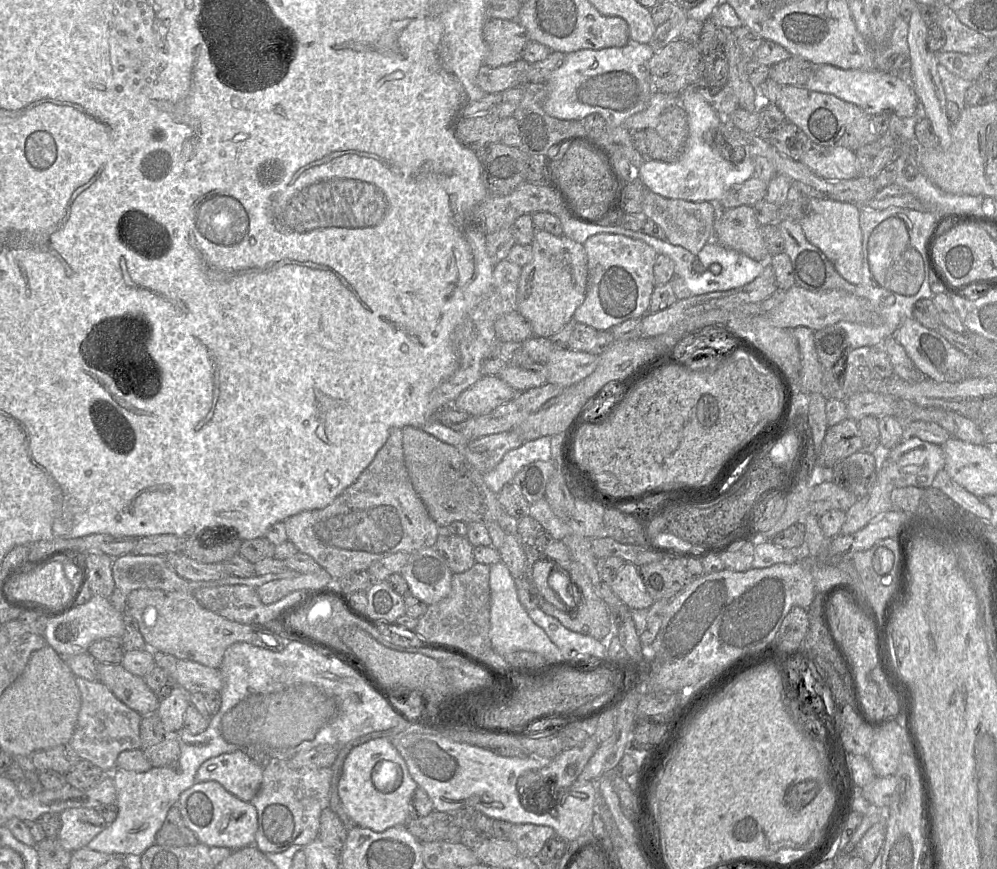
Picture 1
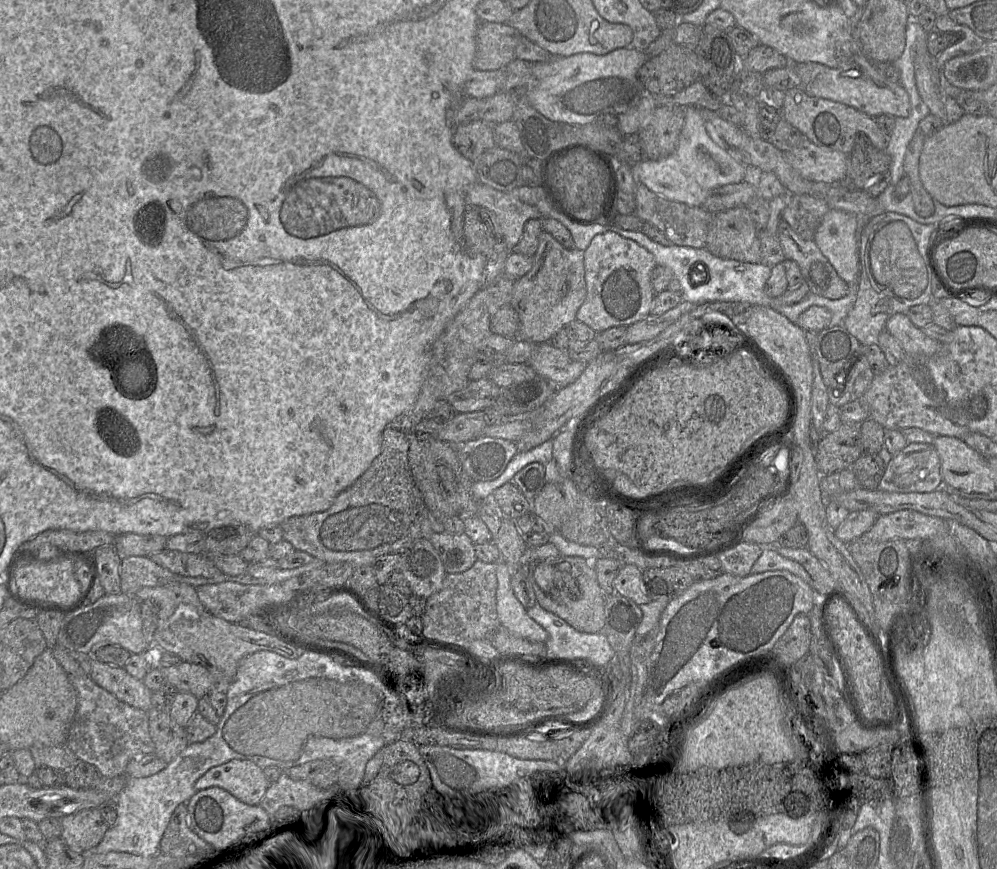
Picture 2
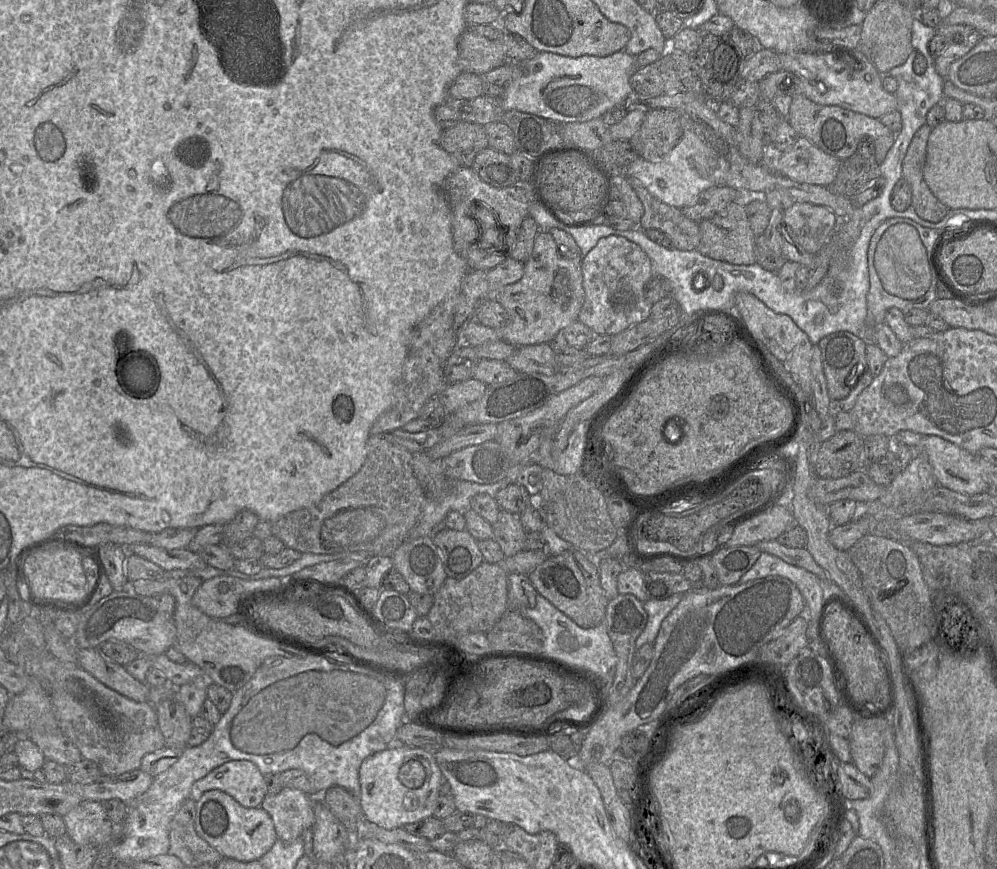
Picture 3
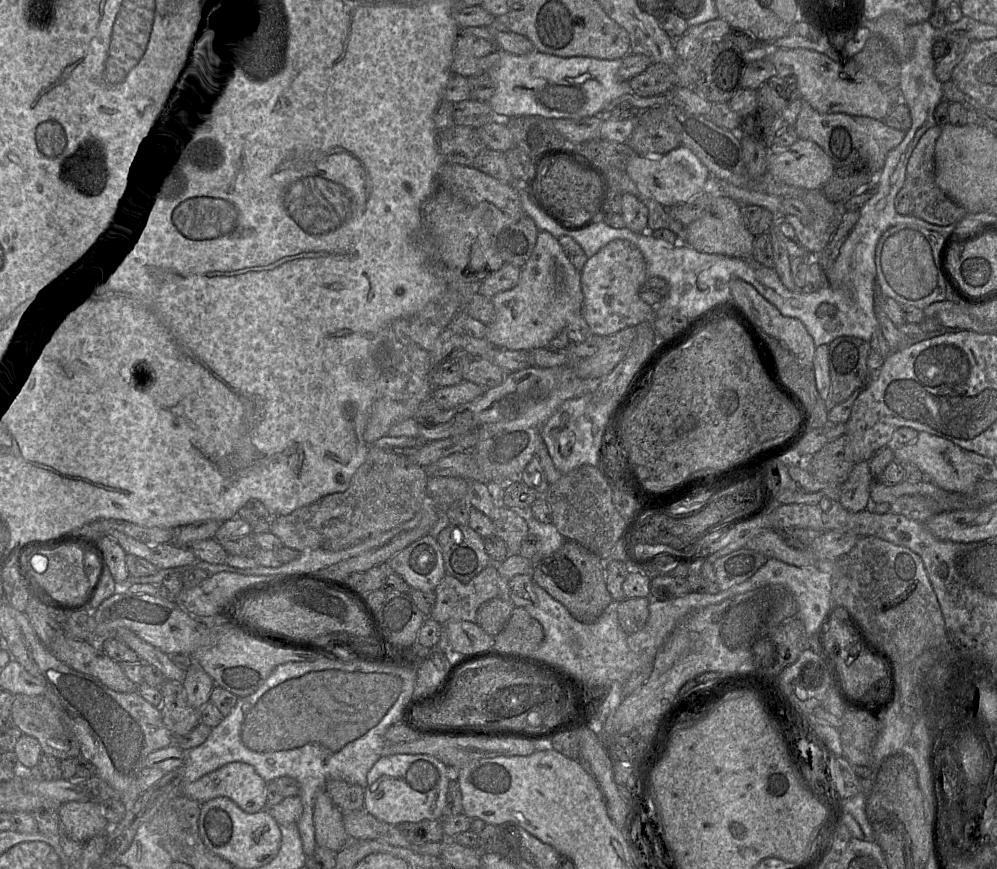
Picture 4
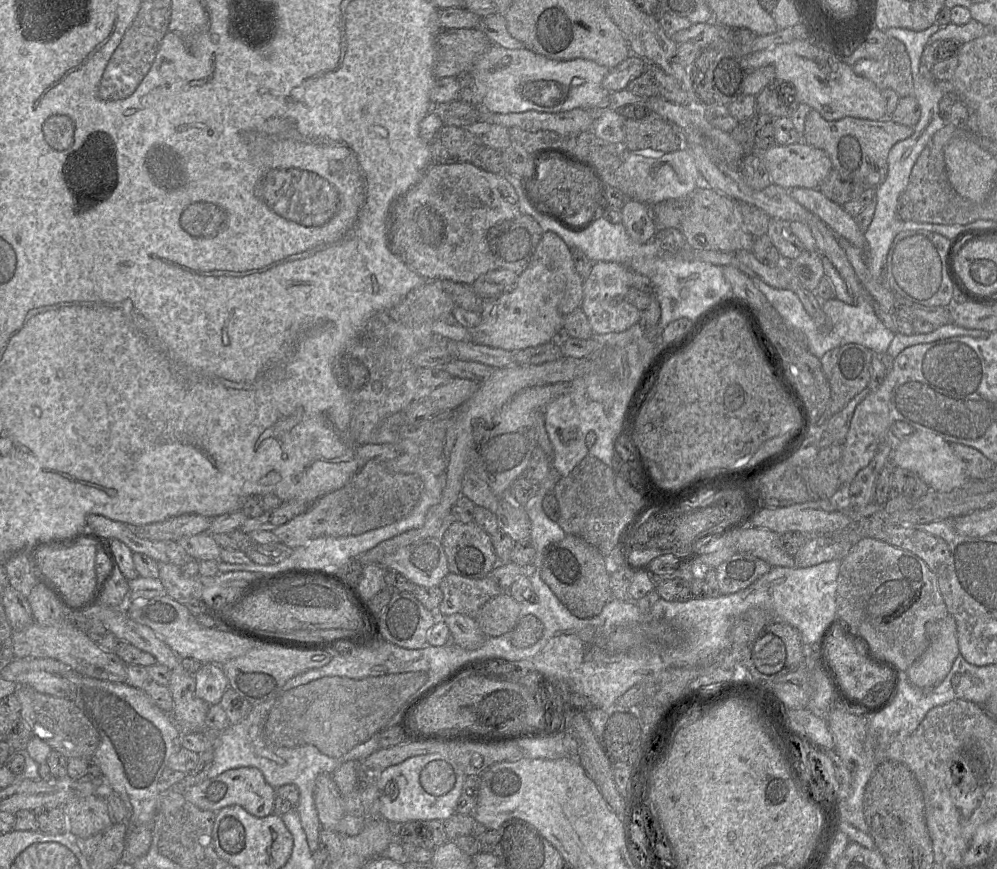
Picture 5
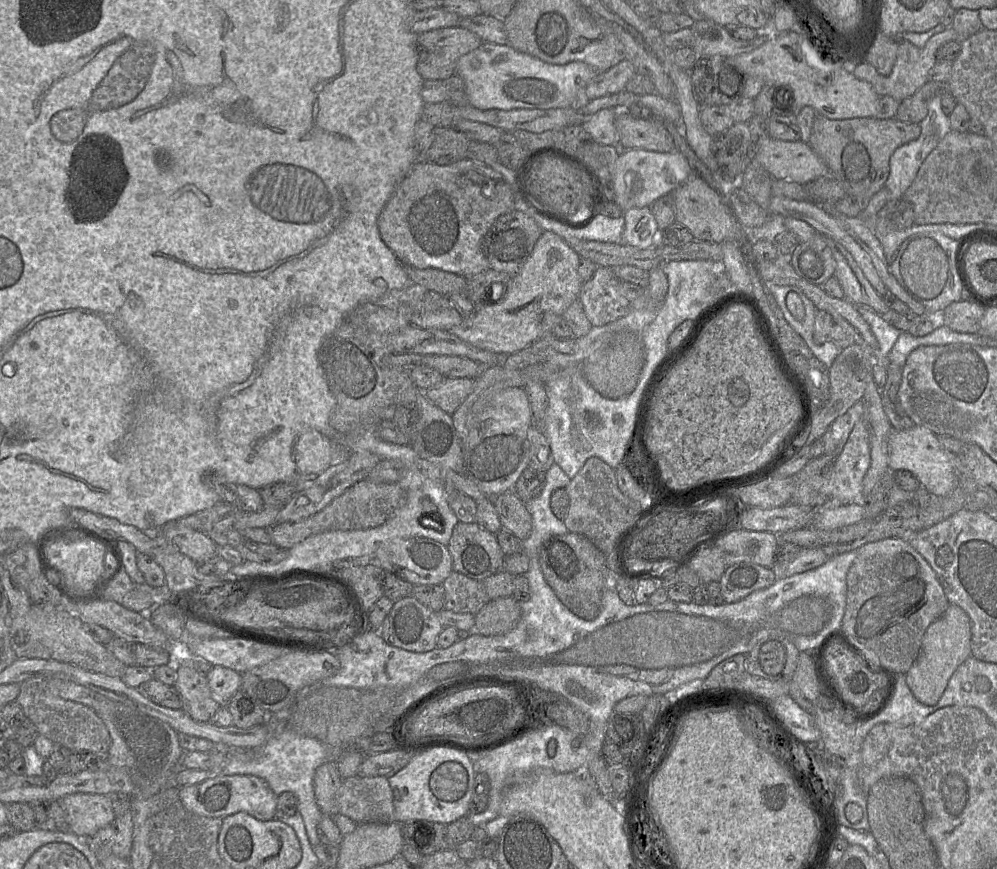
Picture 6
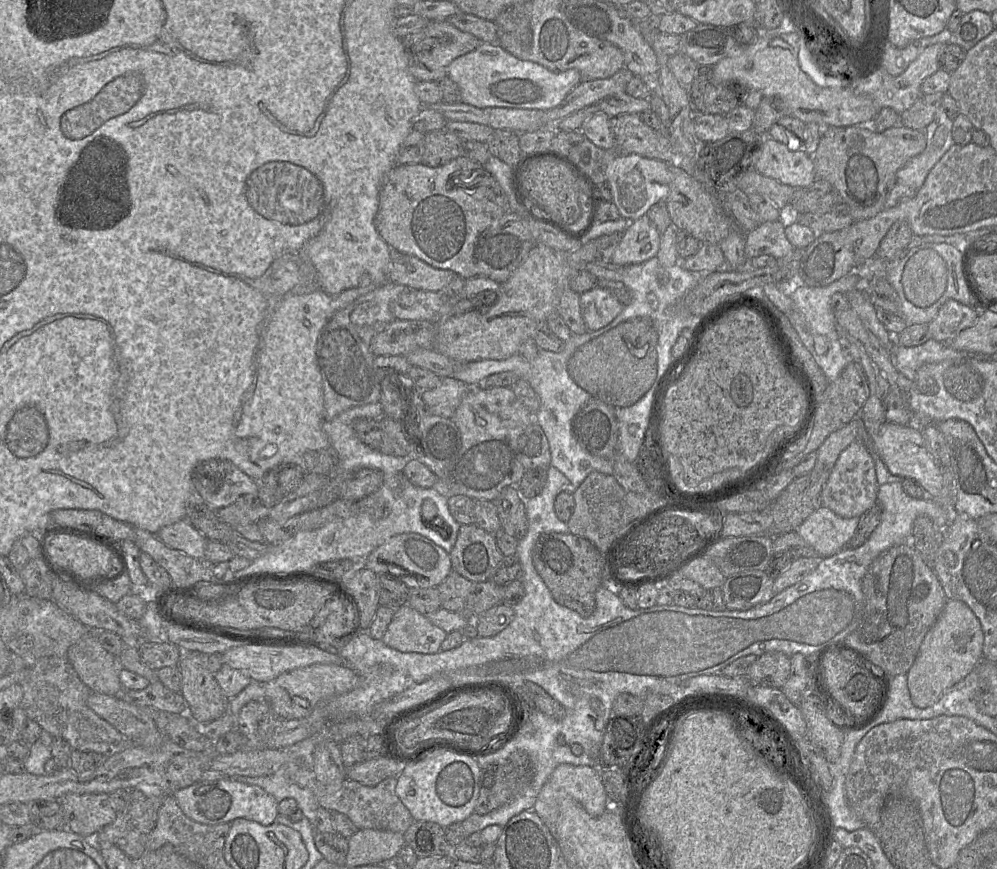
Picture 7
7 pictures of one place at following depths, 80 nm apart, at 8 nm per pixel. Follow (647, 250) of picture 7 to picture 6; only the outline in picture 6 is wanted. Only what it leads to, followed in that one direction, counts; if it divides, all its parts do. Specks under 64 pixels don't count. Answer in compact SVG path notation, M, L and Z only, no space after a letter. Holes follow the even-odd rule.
M650 207L632 208L623 213L625 220L622 243L648 249L658 243L658 227Z

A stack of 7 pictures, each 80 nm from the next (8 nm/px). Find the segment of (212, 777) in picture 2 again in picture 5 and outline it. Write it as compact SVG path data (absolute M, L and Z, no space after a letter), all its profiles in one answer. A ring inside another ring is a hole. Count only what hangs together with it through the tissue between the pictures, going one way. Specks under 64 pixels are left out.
M241 767L225 771L219 776L193 785L185 790L183 795L190 803L202 810L209 810L216 813L224 807L238 805L243 807L251 815L263 818L273 813L275 790L265 780L259 769Z

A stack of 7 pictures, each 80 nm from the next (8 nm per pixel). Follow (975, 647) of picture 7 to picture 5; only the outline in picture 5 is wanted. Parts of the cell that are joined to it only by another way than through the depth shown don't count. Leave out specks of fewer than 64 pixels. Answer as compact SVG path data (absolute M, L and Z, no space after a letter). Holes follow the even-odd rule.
M951 614L926 625L929 646L906 671L909 681L921 689L939 685L960 655L957 627Z

